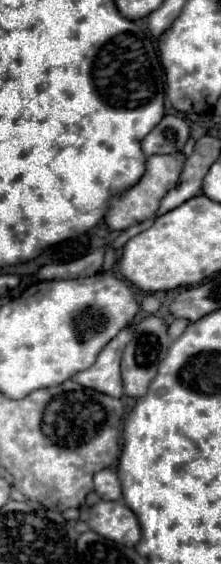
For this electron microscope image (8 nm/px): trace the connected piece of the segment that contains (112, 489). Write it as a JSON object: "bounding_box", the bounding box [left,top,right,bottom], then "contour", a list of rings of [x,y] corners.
{"bounding_box":[95,468,121,500],"contour":[[[105,468],[95,474],[95,492],[101,500],[121,500],[121,482],[115,470]]]}

